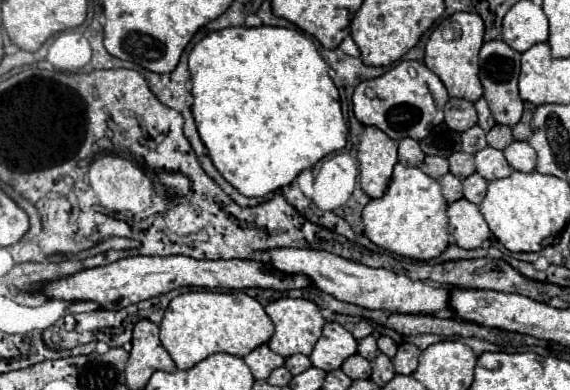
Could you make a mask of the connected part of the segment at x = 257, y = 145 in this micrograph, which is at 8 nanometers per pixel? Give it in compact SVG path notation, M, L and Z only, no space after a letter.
M259 26L225 28L207 34L189 54L193 82L193 118L197 132L221 176L243 196L265 196L291 184L299 172L313 168L323 156L347 144L339 92L329 76L329 64L319 56L313 40L295 28Z

